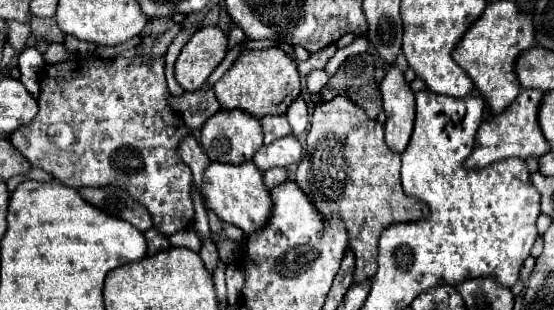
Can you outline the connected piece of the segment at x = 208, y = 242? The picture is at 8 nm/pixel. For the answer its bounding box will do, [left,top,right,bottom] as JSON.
[200,239,218,273]

